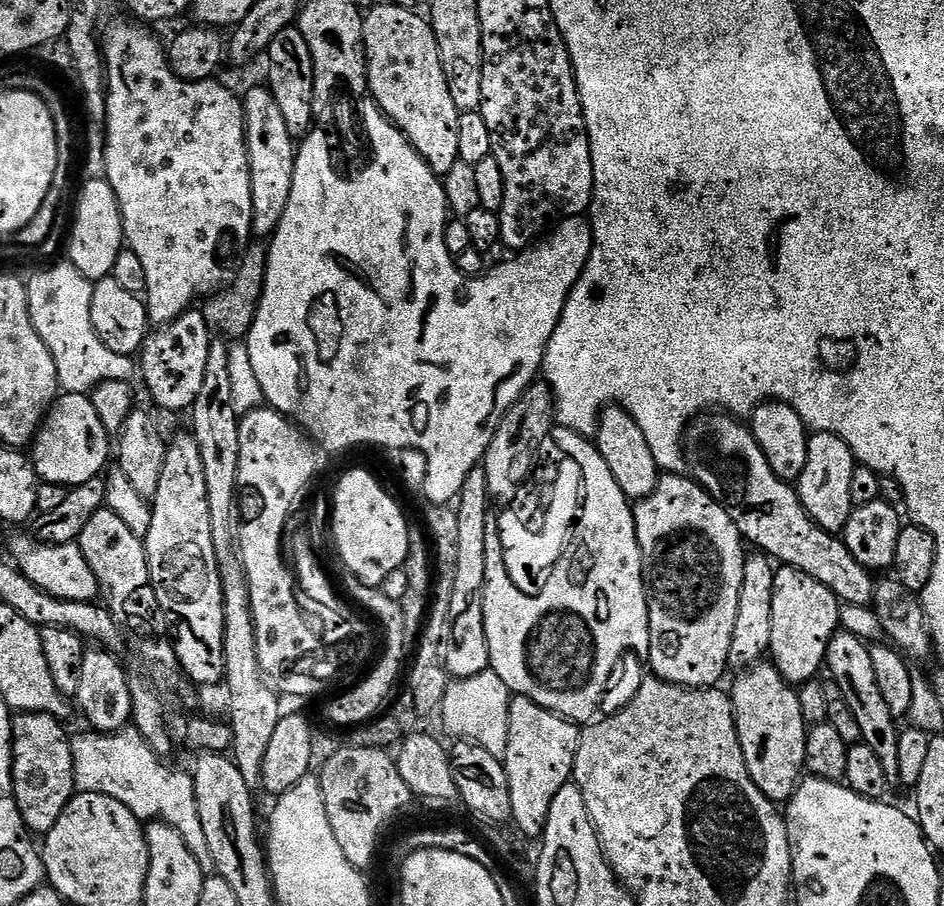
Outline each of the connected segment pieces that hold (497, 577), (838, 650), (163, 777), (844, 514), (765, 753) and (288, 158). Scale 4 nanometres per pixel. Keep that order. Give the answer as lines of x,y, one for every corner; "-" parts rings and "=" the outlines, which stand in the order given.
556,426
552,429
550,444
557,453
572,452
572,457
580,463
583,476
588,479
588,485
584,487
580,532
575,532
572,548
564,555
564,564
559,564
558,571
542,589
544,596
532,598
524,597
520,590
512,587
509,575
505,575
502,542
492,534
486,538
484,625
490,650
488,663
491,671
506,682
509,693
530,698
538,706
570,721
588,722
597,715
595,712
604,700
604,691
620,659
627,652
637,652
640,658
644,658
650,650
650,614
644,589
642,554
634,526
633,505
628,496
622,494
622,486
614,482
614,474
610,474
610,466
606,466
606,458
602,458
595,443
574,430
=
841,630
830,638
830,646
826,650
826,672
832,675
831,683
840,692
840,699
846,702
850,714
858,721
858,730
863,744
874,750
874,755
881,760
882,770
886,770
886,778
889,785
900,784
898,774
898,738
901,729
896,728
897,721
890,714
890,706
882,699
882,693
878,690
878,682
874,675
874,662
870,659
871,649
863,635
847,630
=
134,726
123,728
117,733
87,731
71,737
76,792
106,794
126,806
141,822
161,820
173,826
194,854
194,858
197,858
202,872
213,875
216,867
198,815
192,776
187,771
176,772
168,768
165,765
167,763
=
812,432
808,438
806,470
802,470
798,481
798,491
802,506
819,528
833,534
843,533
846,522
852,513
850,482
858,461
850,446
842,438
829,432
=
771,662
758,663
737,676
740,677
730,687
730,695
746,770
750,770
754,786
762,790
767,800
783,805
796,793
805,775
808,728
802,718
799,691
785,682
=
267,86
252,88
243,93
244,121
248,139
248,165
250,166
250,198
252,199
252,230
257,237
271,237
290,206
290,190
294,190
294,162
297,137
290,134
286,117

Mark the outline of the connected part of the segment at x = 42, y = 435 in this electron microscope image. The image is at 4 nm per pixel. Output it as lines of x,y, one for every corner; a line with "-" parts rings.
64,392
44,417
31,445
30,459
43,483
63,484
71,490
97,479
109,467
108,443
109,434
98,422
91,399
82,392

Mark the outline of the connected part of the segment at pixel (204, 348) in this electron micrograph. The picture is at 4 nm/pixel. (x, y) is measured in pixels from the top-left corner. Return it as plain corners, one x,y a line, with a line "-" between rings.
200,310
183,312
177,320
149,335
142,349
142,376
144,372
148,392
158,407
165,408
168,412
184,413
192,409
202,390
206,362
210,359
213,343
214,333

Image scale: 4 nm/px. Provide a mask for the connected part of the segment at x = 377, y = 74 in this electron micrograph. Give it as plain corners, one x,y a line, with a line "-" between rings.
398,2
380,4
367,9
364,17
364,53
368,63
368,92
376,99
381,113
392,121
398,130
420,151
425,162
443,178
460,160
458,154
458,122
460,111
450,98
450,86
446,70
442,66
442,54
438,50
438,38
431,23
419,16
419,11
403,8

